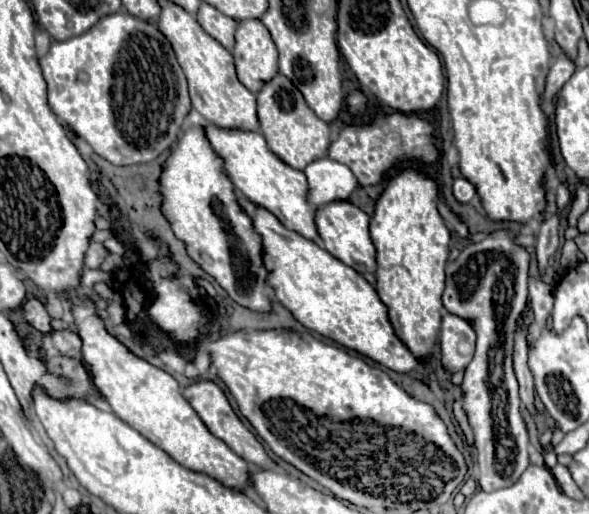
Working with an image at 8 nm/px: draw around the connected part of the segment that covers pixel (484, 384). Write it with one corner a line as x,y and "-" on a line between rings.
493,232
481,242
465,246
459,258
447,264
443,306
447,312
471,322
477,344
475,356
461,382
463,410
475,434
479,486
493,492
511,486
529,466
529,436
521,418
519,384
513,372
513,344
519,316
527,306
529,252
517,246
507,232

